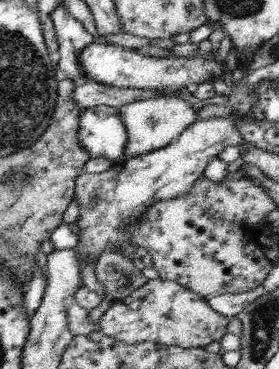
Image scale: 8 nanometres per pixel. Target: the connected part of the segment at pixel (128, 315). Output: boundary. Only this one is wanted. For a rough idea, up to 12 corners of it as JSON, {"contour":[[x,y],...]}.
{"contour":[[174,281],[111,303],[103,335],[199,349],[229,320]]}

